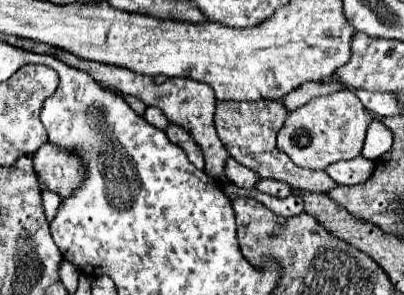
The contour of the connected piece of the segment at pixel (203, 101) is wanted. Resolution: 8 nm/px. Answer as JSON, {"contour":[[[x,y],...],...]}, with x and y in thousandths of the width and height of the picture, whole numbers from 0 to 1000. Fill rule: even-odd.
{"contour":[[[134,163],[134,190],[144,190],[149,203],[158,203],[163,217],[173,224],[188,224],[198,237],[213,237],[233,271],[248,271],[262,298],[282,298],[292,312],[307,312],[307,319],[327,319],[337,332],[347,332],[361,359],[386,359],[406,380],[406,393],[460,434],[480,475],[490,481],[490,495],[500,502],[505,515],[505,536],[510,536],[510,583],[535,603],[535,610],[550,610],[554,617],[554,549],[564,536],[564,508],[554,502],[554,488],[545,481],[535,441],[530,441],[530,366],[535,366],[535,332],[530,332],[530,305],[515,292],[515,285],[500,285],[500,278],[480,278],[470,264],[416,264],[411,278],[401,285],[381,285],[371,258],[351,258],[351,251],[337,251],[337,244],[322,244],[317,231],[292,231],[292,224],[262,224],[262,217],[248,217],[248,210],[213,210],[203,197],[188,197],[178,190],[173,176],[163,169],[139,169]]]}

